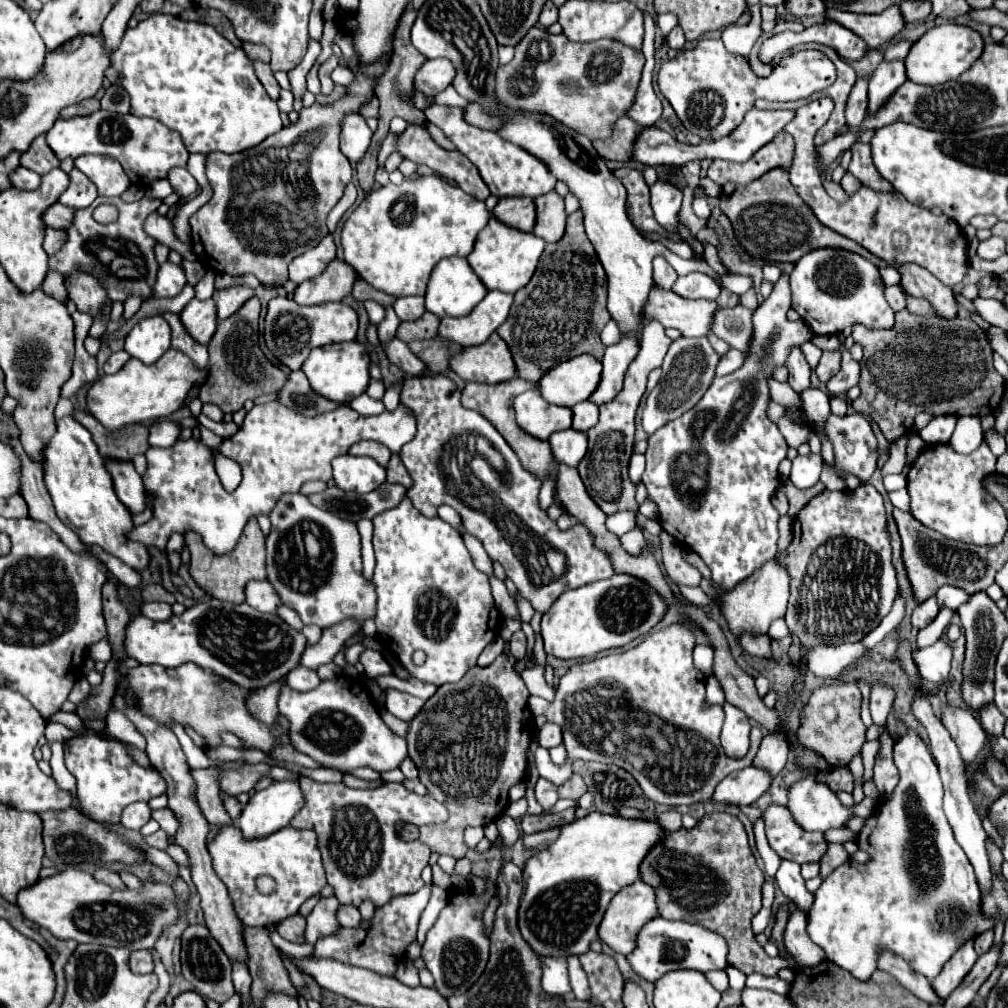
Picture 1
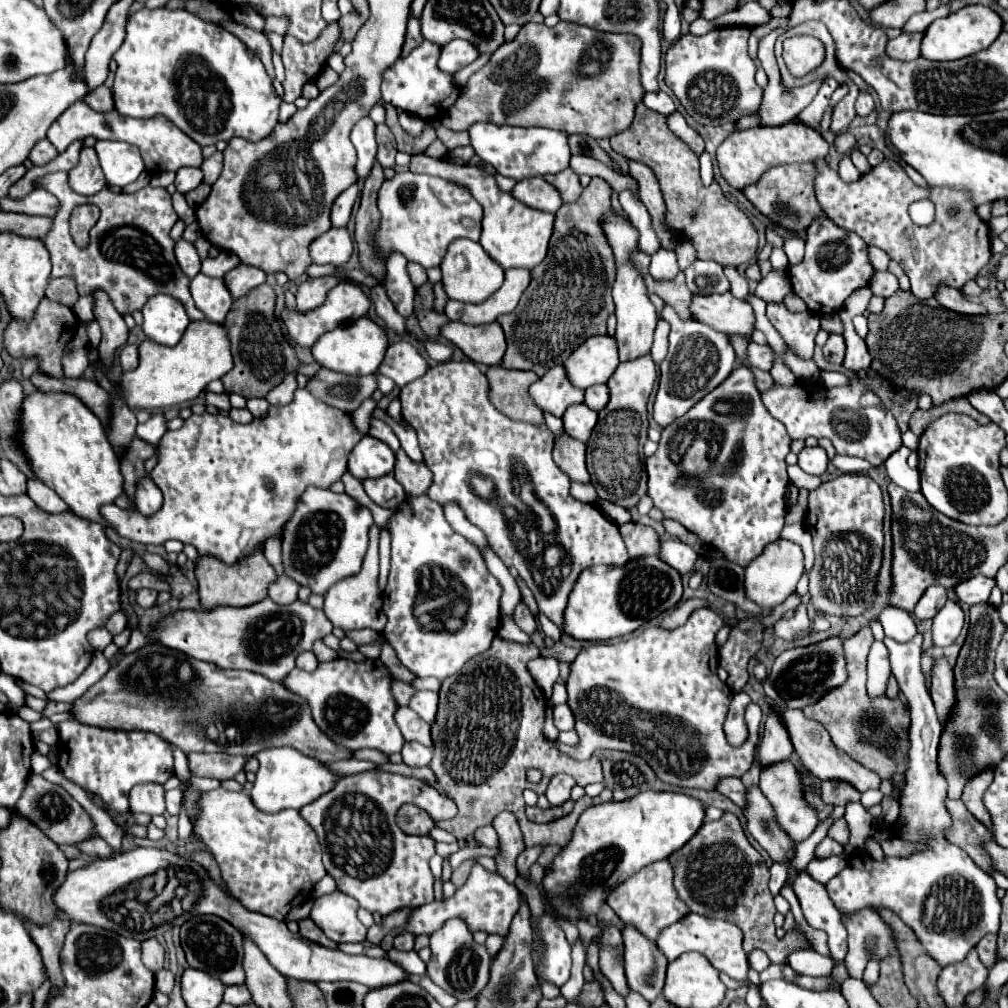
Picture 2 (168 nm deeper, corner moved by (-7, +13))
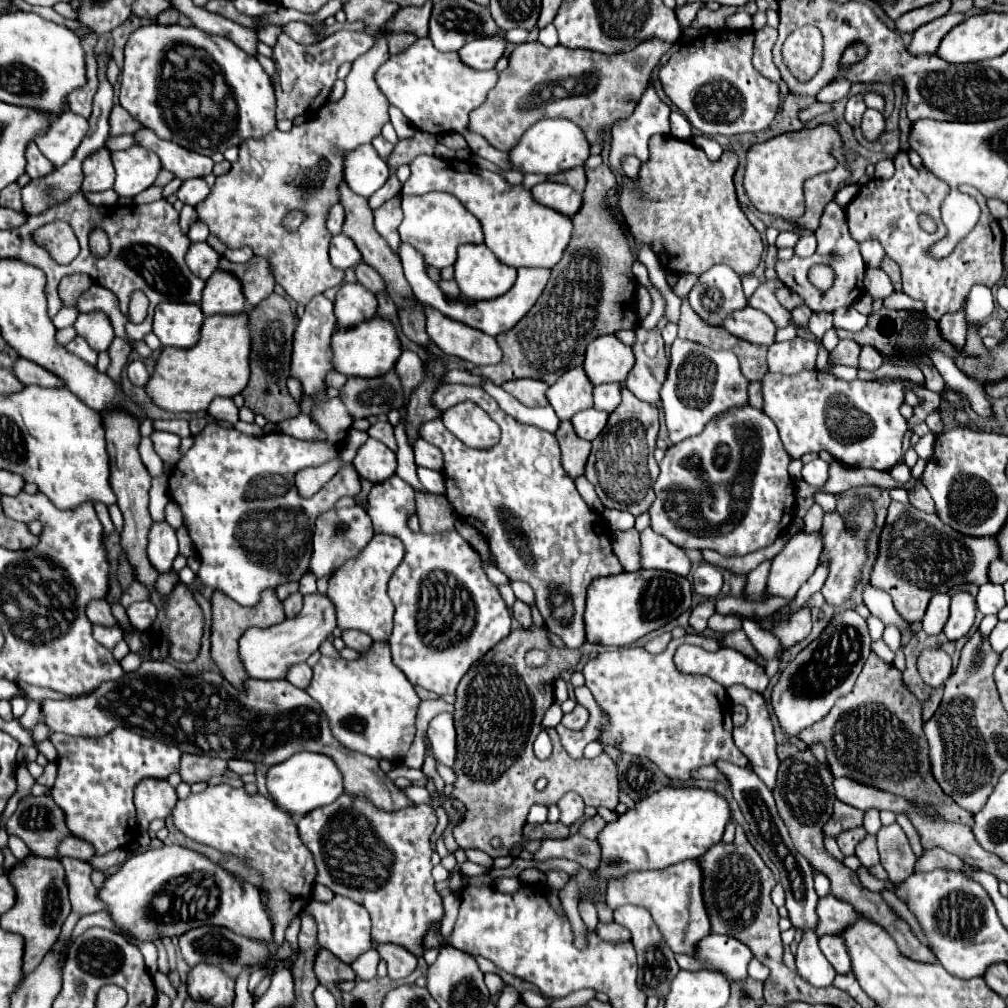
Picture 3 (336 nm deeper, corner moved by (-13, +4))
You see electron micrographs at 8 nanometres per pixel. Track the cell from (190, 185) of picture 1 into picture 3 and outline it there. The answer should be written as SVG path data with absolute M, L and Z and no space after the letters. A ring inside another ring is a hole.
M187 179L183 181L183 185L177 191L177 197L185 203L185 205L197 205L201 203L207 195L209 195L209 185L205 183L205 179Z

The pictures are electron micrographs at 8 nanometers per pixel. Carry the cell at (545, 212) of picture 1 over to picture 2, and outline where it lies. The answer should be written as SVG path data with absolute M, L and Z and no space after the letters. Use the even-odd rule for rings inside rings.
M565 168L561 174L547 174L545 180L561 192L565 204L575 202L579 198L579 194L583 192L583 186L579 184L579 176L571 168Z

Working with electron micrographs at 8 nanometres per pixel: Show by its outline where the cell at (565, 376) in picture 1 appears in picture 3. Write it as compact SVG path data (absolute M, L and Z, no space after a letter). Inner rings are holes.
M603 335L587 345L583 369L593 385L623 383L633 363L631 347L623 345L615 335Z

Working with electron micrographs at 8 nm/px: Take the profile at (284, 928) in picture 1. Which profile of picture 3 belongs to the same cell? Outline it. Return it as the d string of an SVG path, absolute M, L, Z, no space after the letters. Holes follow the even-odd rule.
M321 947L317 953L319 955L315 955L315 963L313 963L315 975L317 975L317 979L319 979L321 985L325 985L327 989L331 989L331 993L337 997L337 1003L339 1003L341 991L335 985L339 983L339 979L345 979L345 981L355 979L355 973L353 973L353 969L347 963L343 963L335 955L331 955L331 951L327 951L327 949Z

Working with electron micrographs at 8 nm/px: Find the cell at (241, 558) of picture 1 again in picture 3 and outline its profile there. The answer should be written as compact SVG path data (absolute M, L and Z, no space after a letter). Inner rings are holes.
M265 589L255 607L243 607L239 603L235 603L233 599L229 599L223 591L213 591L211 609L213 609L213 619L211 619L211 659L215 661L215 665L219 667L223 677L227 677L227 681L235 683L235 687L241 687L243 681L247 679L247 675L243 675L243 667L241 667L239 655L237 655L239 635L243 635L243 631L247 627L267 627L271 623L281 623L285 619L281 601L277 599L275 589Z

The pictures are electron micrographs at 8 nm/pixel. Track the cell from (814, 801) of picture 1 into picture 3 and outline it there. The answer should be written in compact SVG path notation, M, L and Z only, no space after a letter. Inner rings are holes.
M877 809L865 811L863 827L865 827L867 833L873 833L873 835L881 829L881 819L879 819L879 811Z

